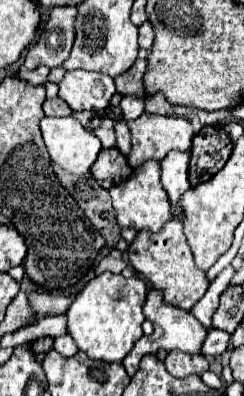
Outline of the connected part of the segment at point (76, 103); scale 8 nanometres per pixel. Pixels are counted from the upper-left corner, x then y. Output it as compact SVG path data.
M71 70L59 82L59 96L71 110L105 110L113 94L113 78L101 72Z

